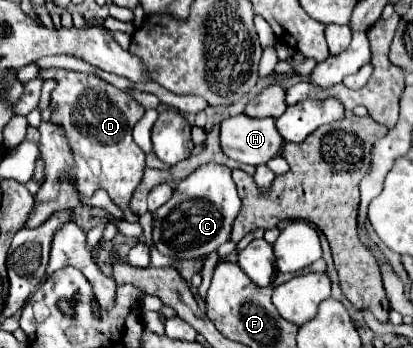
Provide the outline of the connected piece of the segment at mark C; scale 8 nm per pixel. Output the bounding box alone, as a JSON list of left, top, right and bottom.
[152,163,240,259]

